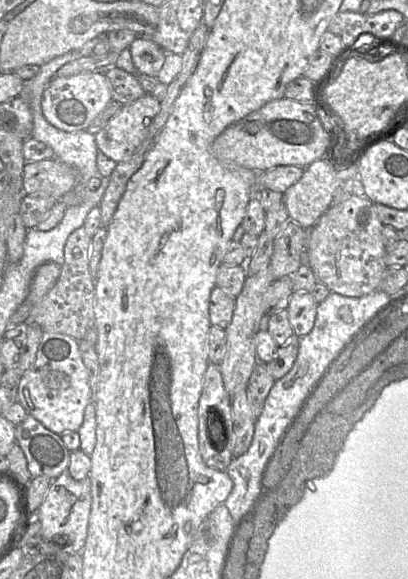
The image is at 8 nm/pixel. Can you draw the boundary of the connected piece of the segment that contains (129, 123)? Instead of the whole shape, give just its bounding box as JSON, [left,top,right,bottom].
[95,93,160,163]

